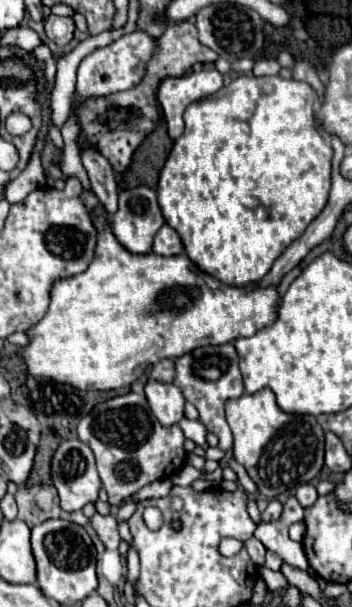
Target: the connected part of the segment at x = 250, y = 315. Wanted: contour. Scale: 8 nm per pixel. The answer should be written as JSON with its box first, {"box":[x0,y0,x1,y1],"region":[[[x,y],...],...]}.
{"box":[22,218,280,390],"region":[[[102,218],[94,220],[94,224],[98,228],[98,246],[96,246],[94,262],[88,266],[86,272],[82,272],[78,276],[72,276],[72,278],[66,278],[66,280],[58,280],[54,284],[52,294],[50,294],[52,300],[50,300],[50,308],[48,308],[46,316],[36,326],[32,326],[28,330],[32,342],[26,348],[22,348],[22,358],[28,364],[28,372],[32,376],[44,376],[44,378],[50,378],[50,380],[56,380],[56,382],[70,384],[70,386],[80,388],[80,390],[118,390],[118,388],[124,388],[124,386],[130,386],[132,382],[136,382],[150,364],[156,364],[162,358],[180,358],[186,352],[192,352],[194,348],[200,348],[200,346],[210,346],[210,344],[220,346],[220,344],[232,342],[232,340],[242,338],[242,336],[252,336],[254,332],[258,332],[260,328],[272,324],[278,318],[278,302],[280,302],[278,286],[258,288],[258,284],[254,284],[252,288],[236,288],[236,286],[226,286],[226,284],[218,282],[218,292],[212,292],[212,288],[204,280],[202,270],[198,270],[198,266],[188,256],[180,254],[180,256],[166,258],[166,256],[158,256],[158,254],[140,254],[140,256],[132,254],[122,244],[118,244],[112,230],[108,228],[108,224]]]}

